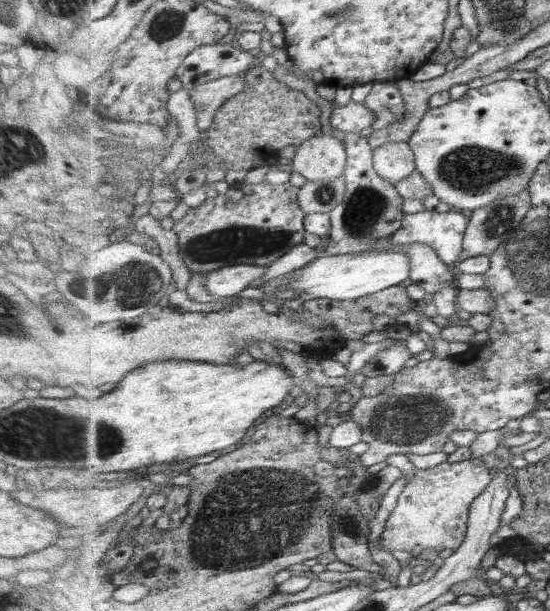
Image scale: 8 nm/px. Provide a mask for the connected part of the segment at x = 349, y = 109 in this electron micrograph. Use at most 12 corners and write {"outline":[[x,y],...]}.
{"outline":[[350,101],[335,108],[330,125],[342,133],[372,128],[377,115]]}

